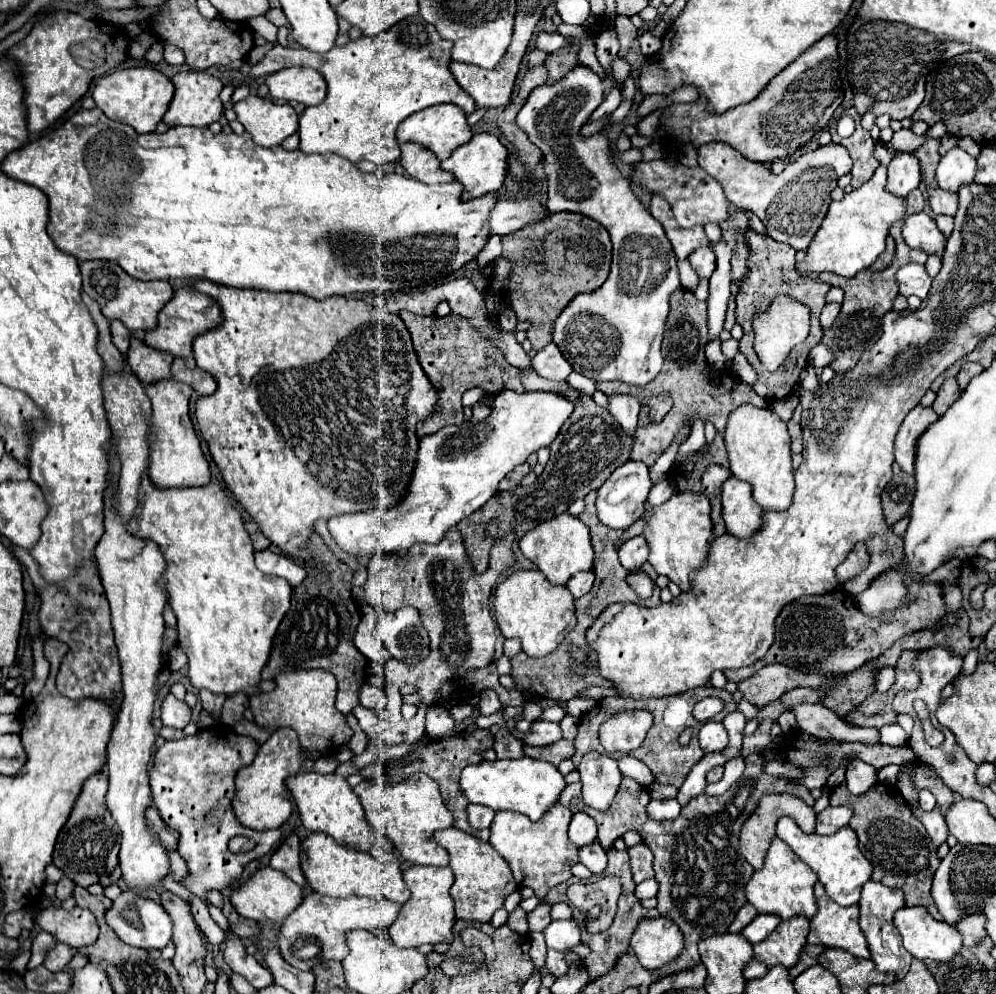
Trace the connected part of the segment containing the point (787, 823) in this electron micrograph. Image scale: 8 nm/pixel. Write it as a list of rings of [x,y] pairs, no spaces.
[[[781,817],[775,831],[777,837],[783,839],[793,849],[793,853],[817,873],[819,883],[835,903],[849,907],[859,901],[861,887],[871,879],[871,863],[861,855],[857,847],[857,835],[851,827],[841,827],[837,833],[823,837],[817,833],[803,833],[791,817]]]

